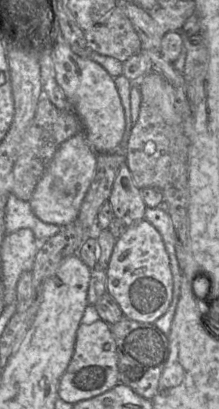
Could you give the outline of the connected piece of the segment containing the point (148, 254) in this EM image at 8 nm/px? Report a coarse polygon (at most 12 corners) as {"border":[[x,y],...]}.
{"border":[[146,219],[116,240],[106,291],[154,323],[173,297],[170,259]]}

